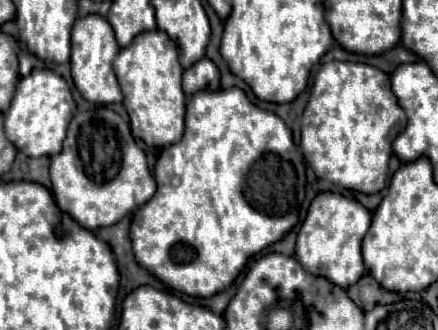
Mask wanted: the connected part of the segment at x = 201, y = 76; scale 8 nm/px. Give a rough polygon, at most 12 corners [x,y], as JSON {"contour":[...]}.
{"contour":[[208,57],[184,71],[186,95],[220,89],[218,67]]}

